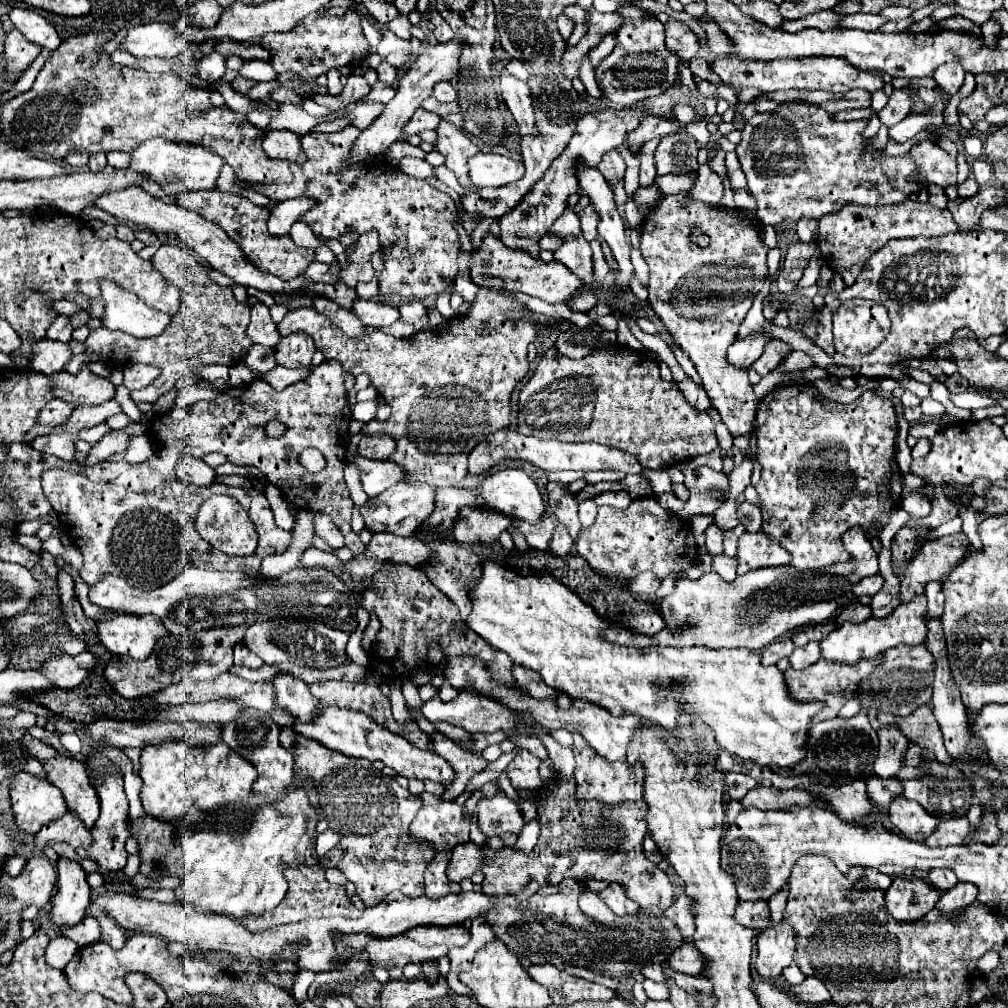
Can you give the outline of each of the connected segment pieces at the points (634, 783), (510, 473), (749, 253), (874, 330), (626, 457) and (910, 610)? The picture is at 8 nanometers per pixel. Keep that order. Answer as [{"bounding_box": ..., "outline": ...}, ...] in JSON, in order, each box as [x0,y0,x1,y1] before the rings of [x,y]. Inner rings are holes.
[{"bounding_box":[574,734,644,806],"outline":[[[574,734],[574,754],[576,754],[576,788],[578,800],[598,800],[604,806],[616,806],[622,802],[638,802],[644,794],[644,770],[640,766],[628,768],[626,762],[606,764],[602,756],[598,756],[582,736]]]},{"bounding_box":[476,468,546,524],"outline":[[[502,468],[482,478],[476,492],[480,502],[530,524],[540,524],[546,512],[536,482],[518,468]]]},{"bounding_box":[640,192,768,436],"outline":[[[684,192],[676,196],[664,196],[664,200],[656,202],[644,218],[640,252],[650,268],[648,304],[658,314],[658,318],[666,324],[668,332],[674,336],[680,348],[694,362],[702,378],[702,384],[712,400],[712,406],[720,412],[722,422],[728,426],[730,434],[742,436],[754,428],[754,412],[758,408],[758,398],[752,392],[752,384],[748,382],[746,370],[734,368],[726,362],[726,350],[734,342],[740,322],[750,310],[752,300],[760,292],[764,276],[768,274],[768,266],[766,266],[768,248],[762,244],[758,220],[744,218],[736,210],[710,210],[704,202],[696,202],[696,200],[692,200],[688,208],[680,208],[684,200],[686,200]],[[696,224],[700,230],[712,226],[710,244],[706,248],[700,248],[690,240],[690,230]]]},{"bounding_box":[834,300,890,358],"outline":[[[846,300],[834,314],[834,346],[836,352],[844,354],[846,358],[860,358],[870,354],[878,344],[882,344],[882,340],[886,340],[886,332],[890,332],[890,316],[882,304],[874,304],[872,300]]]},{"bounding_box":[468,430,642,476],"outline":[[[498,430],[490,434],[486,440],[474,448],[468,456],[468,472],[474,476],[486,474],[494,464],[498,464],[504,458],[520,458],[526,462],[532,462],[534,466],[546,470],[546,472],[558,472],[558,470],[620,470],[624,474],[642,474],[642,464],[638,464],[638,456],[630,456],[628,452],[618,452],[616,448],[606,448],[602,444],[594,442],[560,442],[560,440],[538,440],[528,438],[512,430]]]},{"bounding_box":[820,596,926,664],"outline":[[[914,596],[910,602],[900,604],[886,618],[868,618],[860,624],[844,622],[832,630],[824,640],[820,640],[820,652],[824,660],[834,660],[838,664],[856,664],[862,658],[876,658],[880,652],[894,648],[898,644],[922,644],[926,638],[926,596]]]}]

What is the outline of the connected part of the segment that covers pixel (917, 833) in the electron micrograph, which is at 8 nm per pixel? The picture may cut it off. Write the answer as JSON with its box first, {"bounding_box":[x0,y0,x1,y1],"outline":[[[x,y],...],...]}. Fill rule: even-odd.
{"bounding_box":[888,796,938,842],"outline":[[[896,796],[892,800],[888,818],[902,836],[918,842],[924,842],[938,826],[938,820],[932,814],[928,814],[918,802],[906,800],[904,796]]]}

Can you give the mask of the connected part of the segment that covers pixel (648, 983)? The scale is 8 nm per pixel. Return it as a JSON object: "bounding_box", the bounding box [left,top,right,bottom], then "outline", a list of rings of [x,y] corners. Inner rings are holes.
{"bounding_box":[642,980,668,1000],"outline":[[[644,980],[642,986],[644,986],[644,992],[648,994],[650,1000],[664,1000],[664,998],[668,998],[668,986],[664,986],[664,984],[656,984],[652,980]]]}

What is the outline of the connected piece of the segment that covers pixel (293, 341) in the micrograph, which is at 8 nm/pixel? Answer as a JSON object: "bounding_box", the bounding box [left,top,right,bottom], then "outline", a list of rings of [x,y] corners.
{"bounding_box":[274,334,314,368],"outline":[[[290,334],[282,338],[274,348],[276,364],[286,368],[306,368],[314,356],[314,342],[308,334]]]}

